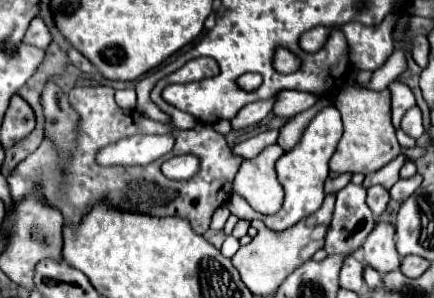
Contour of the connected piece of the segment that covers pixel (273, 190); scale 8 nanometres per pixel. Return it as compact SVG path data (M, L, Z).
M276 143L263 149L257 157L241 163L235 181L233 193L247 199L247 203L259 213L275 213L281 209L283 191L275 175L275 161L284 154Z

